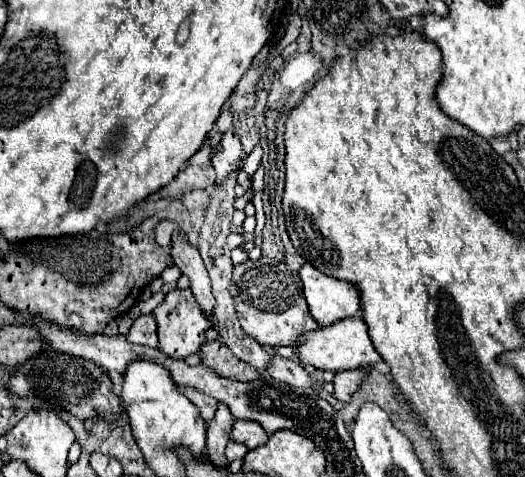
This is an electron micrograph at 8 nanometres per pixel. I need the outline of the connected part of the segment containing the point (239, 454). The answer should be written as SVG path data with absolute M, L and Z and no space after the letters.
M230 440L230 442L228 442L228 446L226 446L226 458L228 458L228 460L244 458L244 456L246 456L246 452L248 452L248 448L246 448L244 444L234 442L234 440Z

